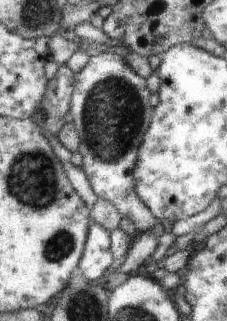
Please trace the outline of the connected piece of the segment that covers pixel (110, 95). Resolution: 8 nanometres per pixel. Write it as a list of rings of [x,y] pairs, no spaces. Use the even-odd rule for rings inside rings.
[[[107,49],[102,50],[99,54],[95,56],[91,56],[90,62],[86,64],[86,66],[80,70],[77,74],[74,73],[74,80],[72,80],[72,95],[70,96],[70,105],[69,112],[73,116],[73,124],[74,128],[76,128],[76,134],[78,134],[79,144],[78,144],[78,152],[80,156],[82,156],[82,170],[86,173],[86,177],[88,178],[88,182],[90,182],[92,186],[92,190],[98,199],[108,200],[110,204],[114,204],[114,208],[120,212],[120,214],[125,217],[127,216],[129,220],[136,226],[136,229],[142,233],[150,231],[156,225],[155,214],[151,212],[150,209],[147,208],[146,205],[140,201],[138,190],[134,187],[135,176],[132,176],[132,172],[135,172],[134,164],[136,163],[136,152],[139,152],[139,149],[142,147],[144,137],[147,135],[148,128],[151,127],[152,122],[152,106],[150,106],[150,102],[148,102],[148,98],[150,98],[150,90],[146,88],[146,79],[141,78],[124,62],[124,57],[120,56],[121,54],[115,49]]]

